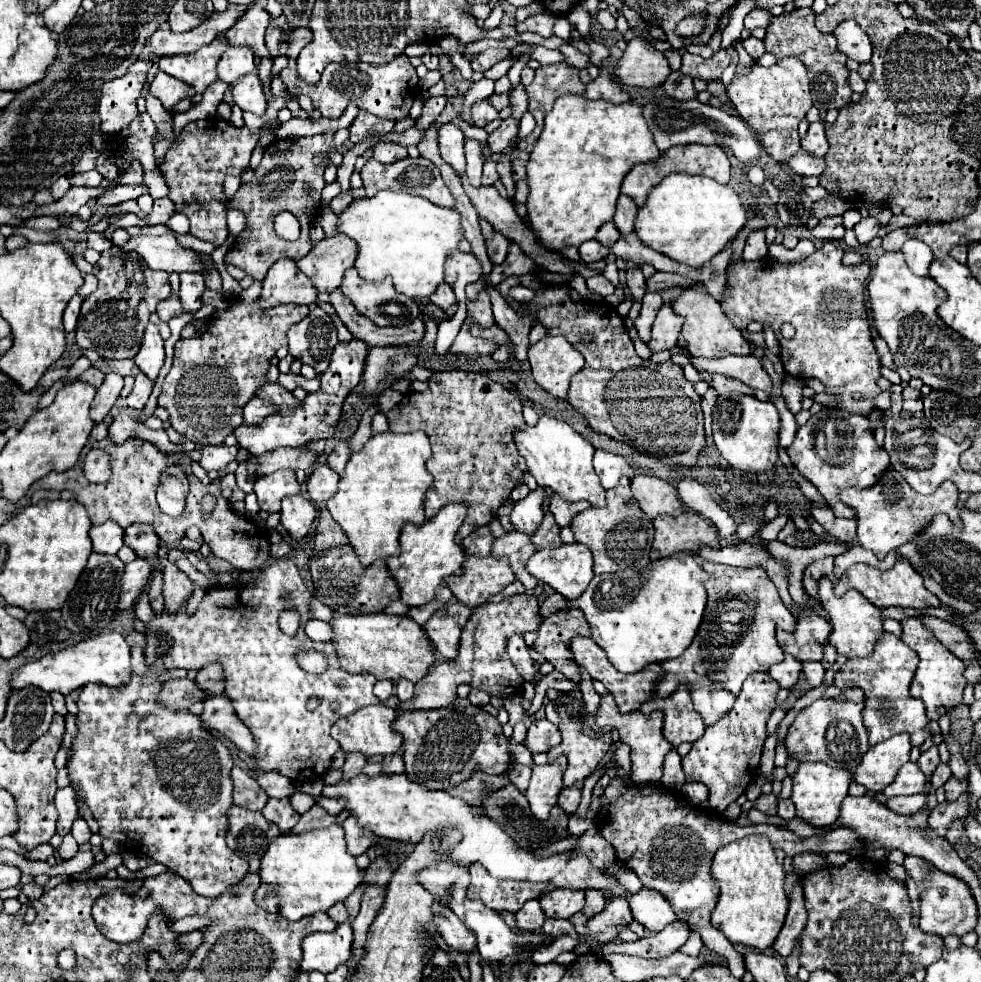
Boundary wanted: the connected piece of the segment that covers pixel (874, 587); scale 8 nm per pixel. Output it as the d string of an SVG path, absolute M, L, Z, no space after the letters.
M908 560L898 562L894 568L890 570L878 570L872 568L868 564L854 564L850 566L842 576L838 586L834 588L836 596L842 596L844 592L848 592L850 588L858 590L862 596L866 596L872 604L876 604L878 608L890 608L890 606L910 606L910 608L930 608L930 606L940 606L938 596L934 596L932 592L928 592L922 584L922 576L910 566Z

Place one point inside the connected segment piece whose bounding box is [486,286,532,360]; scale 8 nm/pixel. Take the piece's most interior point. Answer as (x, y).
(517, 327)

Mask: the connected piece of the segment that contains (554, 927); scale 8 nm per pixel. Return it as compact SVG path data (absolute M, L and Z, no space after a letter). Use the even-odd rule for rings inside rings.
M546 918L544 928L542 928L542 932L548 934L548 936L552 936L552 938L566 936L572 930L574 930L574 926L570 924L570 920L554 920L554 918Z

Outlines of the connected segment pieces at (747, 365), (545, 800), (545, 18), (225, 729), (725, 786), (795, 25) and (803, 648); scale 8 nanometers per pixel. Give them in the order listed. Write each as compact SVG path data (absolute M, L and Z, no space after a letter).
M726 356L720 360L710 360L708 366L702 358L690 358L692 366L698 372L710 372L710 374L726 374L732 378L742 380L744 384L748 384L754 390L764 390L764 392L772 392L772 380L768 376L768 372L764 370L764 364L760 358L756 356Z
M560 756L552 764L534 766L530 786L526 798L530 802L530 810L538 820L548 820L552 806L558 802L558 794L564 788L562 774L566 770L566 758Z
M542 12L542 14L530 16L530 18L526 18L524 22L516 24L514 30L516 30L518 34L522 34L522 32L534 32L534 34L540 34L540 36L548 38L548 36L552 36L552 26L554 26L554 22L556 22L556 16L552 16L552 14L548 14L548 12Z
M226 696L206 698L204 700L204 712L200 714L202 726L212 732L220 732L226 738L230 738L238 748L242 748L248 754L254 754L256 744L248 728L238 720L232 702Z
M768 672L750 674L736 698L734 708L714 726L708 726L704 736L692 744L692 750L682 758L682 770L686 780L704 782L710 788L710 808L724 812L728 804L736 802L746 792L748 784L758 774L760 754L766 740L766 722L774 710L776 694L780 686Z
M800 8L792 14L780 14L772 16L772 22L766 28L764 36L766 52L774 54L776 58L784 56L796 56L808 70L810 90L812 90L812 102L818 110L840 110L850 102L852 90L848 86L848 68L846 68L846 56L836 48L834 34L822 34L814 26L814 12L812 8Z
M802 608L802 618L798 620L796 632L784 632L778 630L778 646L792 654L798 662L820 662L822 646L828 642L828 634L832 632L832 626L826 618L818 616L812 610Z

